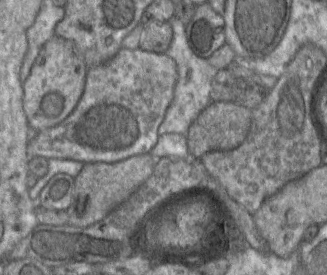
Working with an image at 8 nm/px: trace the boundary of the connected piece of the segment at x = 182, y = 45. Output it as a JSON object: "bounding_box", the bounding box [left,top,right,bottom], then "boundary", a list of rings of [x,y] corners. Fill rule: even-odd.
{"bounding_box":[158,17,219,135],"boundary":[[[173,17],[169,21],[173,29],[173,39],[165,54],[174,59],[178,77],[174,87],[172,102],[167,108],[164,120],[158,128],[158,135],[166,133],[186,134],[191,123],[211,102],[211,83],[219,70],[210,65],[207,59],[197,56],[190,48],[185,32],[185,24]]]}

